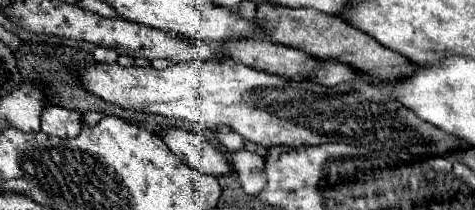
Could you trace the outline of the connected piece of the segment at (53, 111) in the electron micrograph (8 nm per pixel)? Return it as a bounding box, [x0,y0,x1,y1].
[41,106,83,138]

